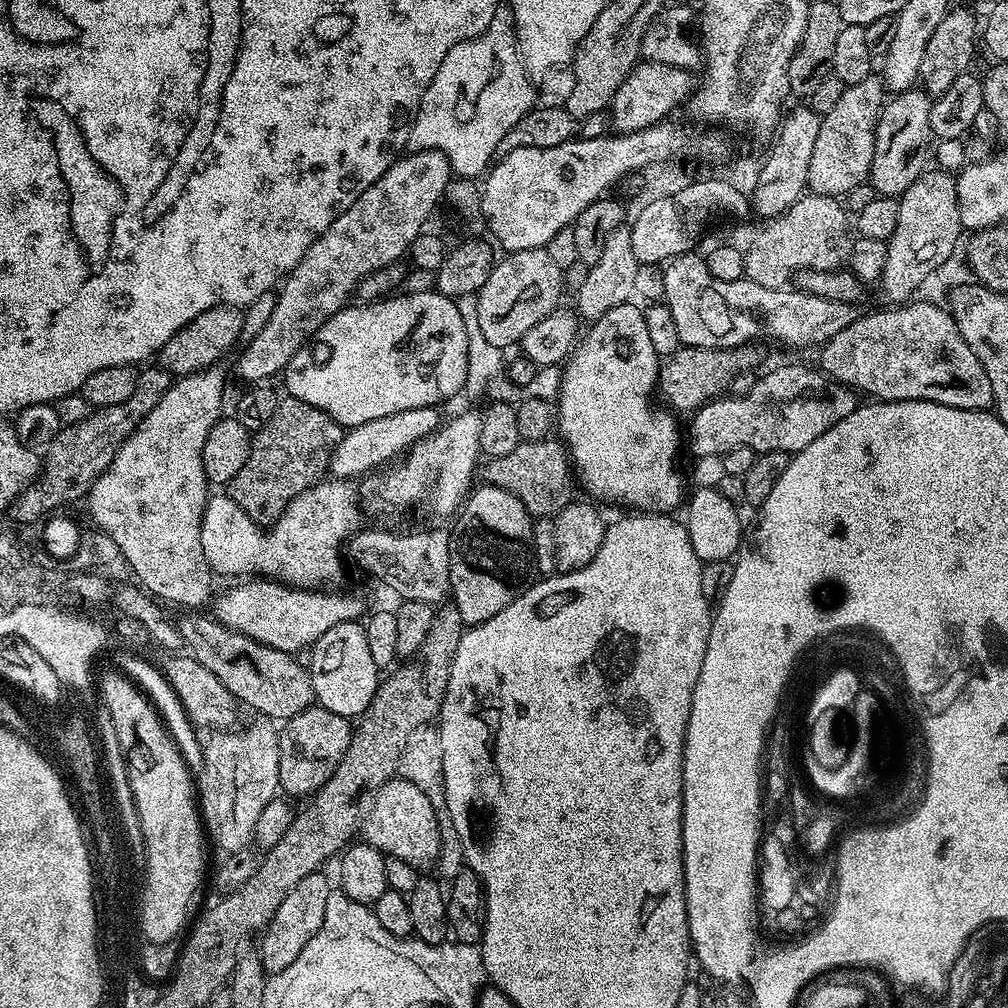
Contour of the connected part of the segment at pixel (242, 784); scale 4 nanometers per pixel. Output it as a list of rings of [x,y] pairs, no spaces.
[[[256,718],[249,728],[240,728],[237,732],[229,732],[228,730],[217,731],[216,734],[220,740],[216,740],[216,744],[212,745],[212,756],[204,756],[204,760],[212,760],[212,768],[203,768],[202,773],[205,776],[212,776],[212,792],[208,792],[208,796],[198,796],[198,807],[202,817],[202,823],[206,829],[207,835],[221,848],[221,853],[227,854],[236,852],[239,848],[249,847],[250,841],[253,839],[253,832],[255,830],[255,822],[258,816],[266,807],[266,804],[278,796],[278,789],[280,788],[280,734],[277,725],[267,718]]]

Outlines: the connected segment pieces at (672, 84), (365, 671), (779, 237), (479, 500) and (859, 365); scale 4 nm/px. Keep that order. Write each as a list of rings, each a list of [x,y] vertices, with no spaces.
[[[641,59],[626,74],[626,82],[618,86],[610,105],[612,128],[617,133],[637,132],[649,128],[651,124],[667,121],[676,107],[687,105],[693,91],[693,73],[686,68],[666,66],[662,62],[650,62]]]
[[[351,620],[330,626],[311,650],[313,658],[307,670],[312,677],[315,703],[339,716],[359,718],[370,706],[382,679],[382,669],[374,666],[374,657],[370,655],[363,623]]]
[[[805,194],[781,216],[771,217],[765,224],[768,225],[743,249],[744,275],[758,282],[758,286],[783,288],[798,272],[807,268],[831,272],[848,259],[850,216],[835,196]]]
[[[487,482],[481,483],[481,488],[473,487],[469,491],[465,501],[460,505],[458,511],[455,513],[456,525],[450,528],[450,535],[448,537],[448,588],[450,589],[451,603],[455,604],[458,614],[462,614],[465,625],[471,626],[474,624],[481,624],[490,618],[494,618],[494,614],[498,614],[506,606],[510,606],[510,602],[514,602],[521,594],[524,593],[530,586],[530,579],[528,575],[533,575],[533,558],[532,558],[532,522],[533,517],[528,515],[526,506],[522,506],[522,502],[514,494],[510,494],[501,488],[495,488],[492,484]]]
[[[907,302],[899,306],[889,307],[889,312],[868,312],[857,315],[854,322],[850,322],[850,326],[846,326],[846,330],[838,330],[838,334],[834,334],[834,338],[828,341],[819,349],[820,364],[824,375],[836,381],[837,384],[846,384],[849,388],[857,393],[863,394],[865,397],[871,398],[876,402],[885,400],[925,400],[926,402],[934,402],[942,406],[950,406],[958,410],[974,410],[982,412],[993,407],[992,399],[994,398],[994,390],[990,386],[990,378],[986,378],[986,370],[982,370],[982,362],[978,362],[978,354],[974,354],[974,350],[970,350],[970,346],[966,346],[966,342],[960,336],[958,326],[954,322],[951,311],[947,307],[939,308],[936,304],[916,304],[917,302]]]

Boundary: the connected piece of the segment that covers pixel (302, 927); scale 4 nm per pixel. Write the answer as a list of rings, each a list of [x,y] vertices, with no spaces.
[[[317,870],[302,878],[298,886],[294,886],[294,890],[290,890],[290,894],[282,898],[282,906],[278,906],[274,918],[269,920],[263,929],[264,941],[258,944],[258,951],[264,963],[265,973],[286,970],[286,966],[290,966],[290,962],[294,962],[294,958],[302,954],[306,942],[310,942],[310,938],[318,934],[322,918],[326,918],[326,898],[330,898],[333,891],[324,874],[323,871]]]

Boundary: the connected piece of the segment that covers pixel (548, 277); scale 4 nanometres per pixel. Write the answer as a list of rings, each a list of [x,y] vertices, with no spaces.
[[[547,247],[518,250],[507,253],[503,258],[505,260],[497,259],[493,263],[490,278],[486,278],[486,282],[474,297],[474,303],[476,303],[474,324],[482,330],[482,338],[486,338],[486,342],[490,342],[495,348],[507,350],[511,344],[512,347],[519,345],[520,339],[524,337],[526,330],[530,330],[530,326],[542,322],[546,314],[557,311],[559,304],[556,303],[560,300],[560,294],[562,295],[562,270],[558,262],[550,258]]]

